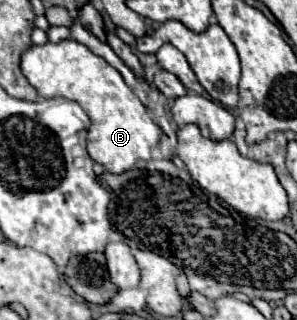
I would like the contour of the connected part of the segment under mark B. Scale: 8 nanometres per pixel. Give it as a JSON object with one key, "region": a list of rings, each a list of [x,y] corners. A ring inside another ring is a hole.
{"region":[[[74,39],[32,45],[22,55],[20,69],[40,97],[72,99],[88,113],[92,119],[88,129],[88,155],[110,173],[122,173],[132,169],[138,159],[152,157],[152,147],[160,141],[160,129],[136,93],[124,83],[120,71],[106,59],[94,55],[86,45]]]}

